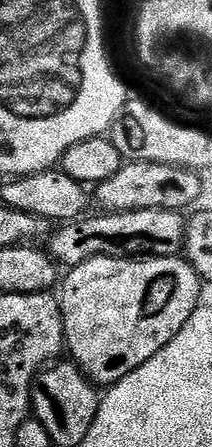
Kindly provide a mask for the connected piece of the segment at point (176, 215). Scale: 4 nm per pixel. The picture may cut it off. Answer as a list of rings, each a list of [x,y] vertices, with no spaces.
[[[117,211],[99,213],[96,219],[80,218],[60,226],[51,239],[49,254],[56,263],[70,269],[98,255],[105,257],[179,257],[187,246],[187,219],[178,211]]]

